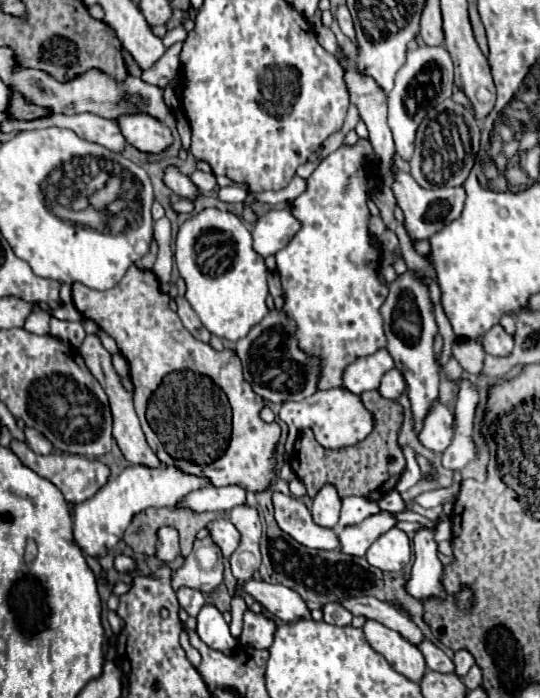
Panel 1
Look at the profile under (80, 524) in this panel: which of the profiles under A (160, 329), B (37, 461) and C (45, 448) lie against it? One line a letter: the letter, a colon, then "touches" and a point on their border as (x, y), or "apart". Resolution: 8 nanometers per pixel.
A: touches (188, 472)
B: touches (91, 496)
C: apart

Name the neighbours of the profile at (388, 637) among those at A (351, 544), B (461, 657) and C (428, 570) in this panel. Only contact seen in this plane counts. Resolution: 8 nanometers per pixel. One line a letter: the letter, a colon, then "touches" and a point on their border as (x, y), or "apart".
A: apart
B: apart
C: apart

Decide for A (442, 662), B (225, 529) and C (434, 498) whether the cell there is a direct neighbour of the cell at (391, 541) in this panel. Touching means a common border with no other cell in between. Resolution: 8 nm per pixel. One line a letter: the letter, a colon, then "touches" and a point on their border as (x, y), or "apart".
A: apart
B: apart
C: apart

